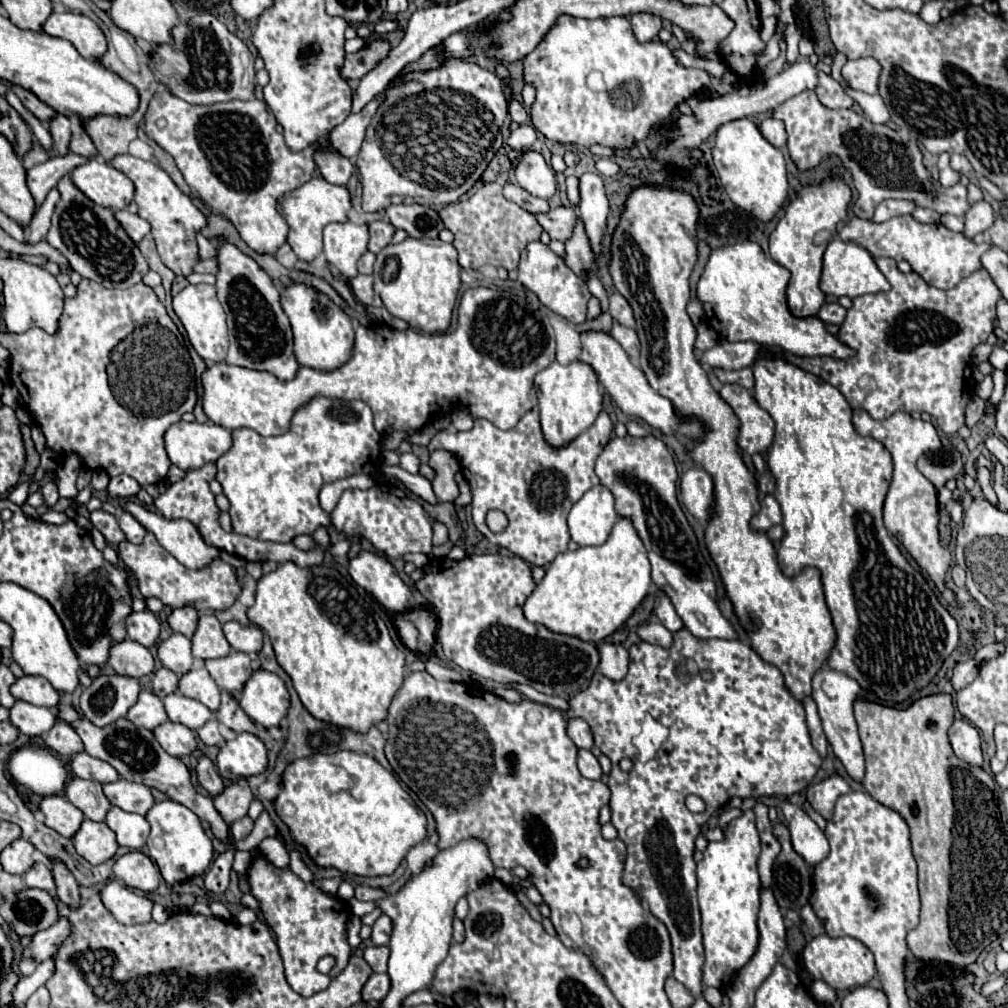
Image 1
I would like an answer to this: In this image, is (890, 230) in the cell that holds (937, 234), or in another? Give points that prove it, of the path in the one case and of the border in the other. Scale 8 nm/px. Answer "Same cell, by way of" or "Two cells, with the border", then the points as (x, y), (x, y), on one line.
Same cell, by way of (906, 234)

